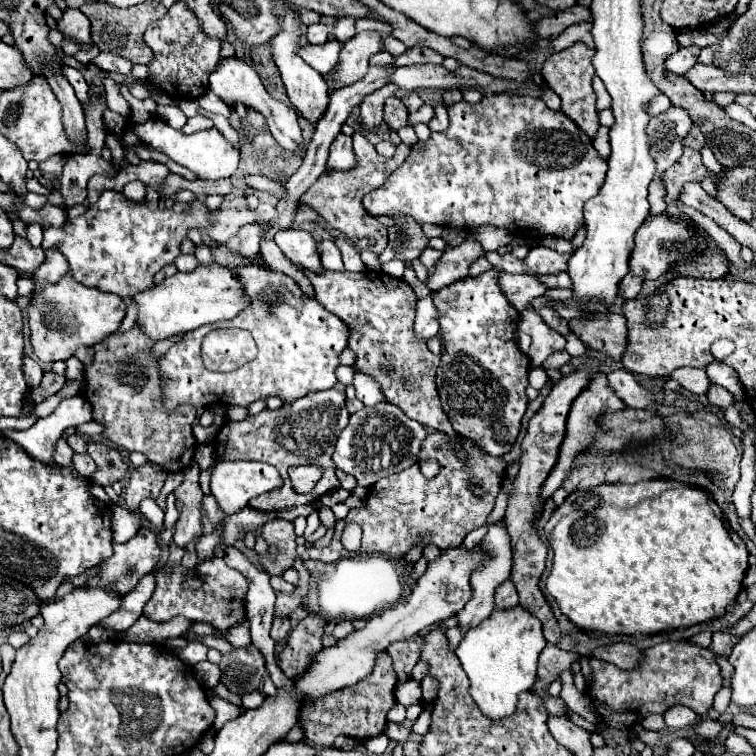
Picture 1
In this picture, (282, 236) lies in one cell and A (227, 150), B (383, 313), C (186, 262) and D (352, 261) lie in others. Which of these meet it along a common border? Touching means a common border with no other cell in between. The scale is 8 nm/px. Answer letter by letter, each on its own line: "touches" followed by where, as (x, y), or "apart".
A: apart
B: touches (312, 270)
C: apart
D: apart

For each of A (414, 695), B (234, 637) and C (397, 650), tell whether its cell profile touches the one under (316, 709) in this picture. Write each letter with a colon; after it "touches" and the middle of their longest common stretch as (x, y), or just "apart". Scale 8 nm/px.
A: touches (394, 693)
B: apart
C: touches (392, 665)

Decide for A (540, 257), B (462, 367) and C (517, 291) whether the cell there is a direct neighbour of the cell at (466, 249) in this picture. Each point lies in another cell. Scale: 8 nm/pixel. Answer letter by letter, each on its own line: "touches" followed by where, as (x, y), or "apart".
A: apart
B: touches (449, 283)
C: apart

